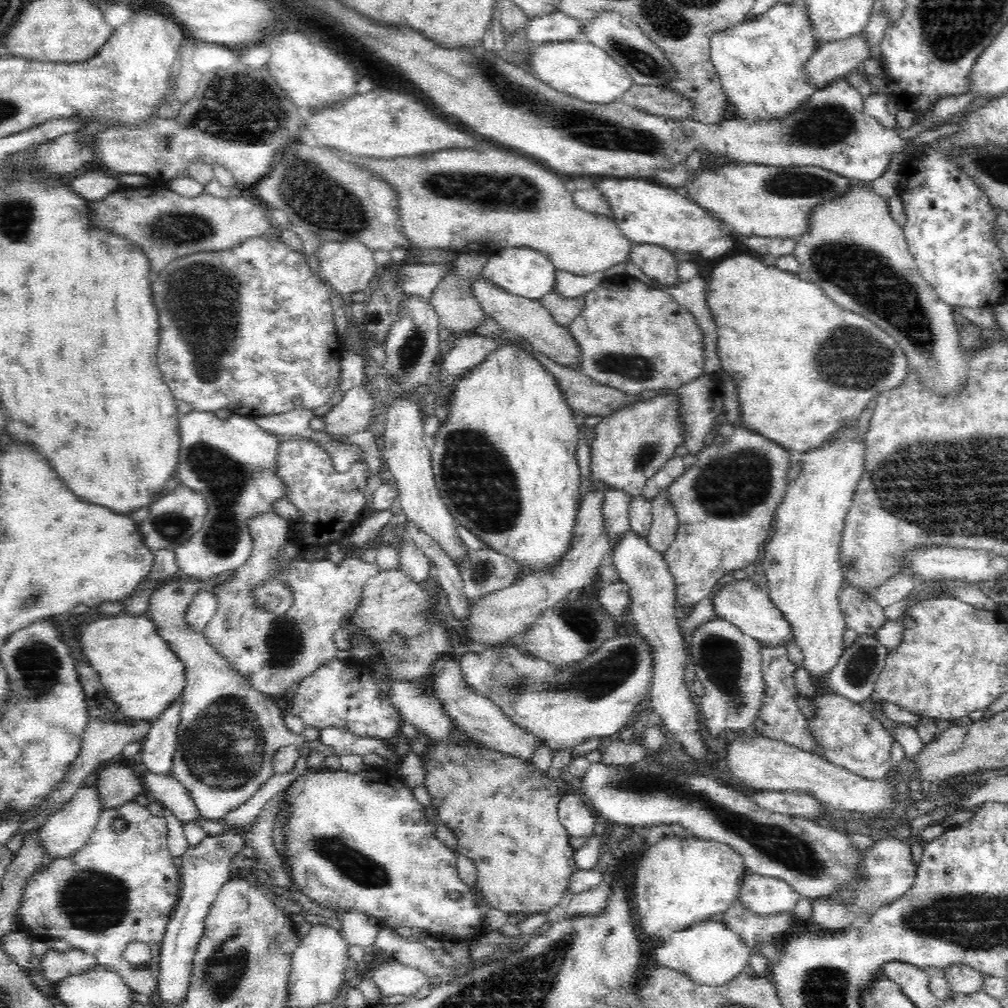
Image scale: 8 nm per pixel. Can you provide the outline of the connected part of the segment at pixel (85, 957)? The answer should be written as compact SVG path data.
M74 948L68 952L50 949L41 958L42 974L50 984L56 984L60 982L60 979L68 978L68 976L84 974L90 968L98 966L96 957L88 952Z

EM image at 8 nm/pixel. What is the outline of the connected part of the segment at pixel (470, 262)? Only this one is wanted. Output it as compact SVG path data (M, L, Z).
M468 250L460 252L454 261L453 269L433 290L429 303L433 311L438 315L442 329L450 328L454 332L476 332L477 326L485 319L486 312L482 310L472 289L468 286L469 280L480 278L481 270L489 256L484 252Z

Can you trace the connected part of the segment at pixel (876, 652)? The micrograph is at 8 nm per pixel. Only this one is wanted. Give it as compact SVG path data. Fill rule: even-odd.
M858 635L858 638L850 646L845 647L839 661L829 672L829 689L844 698L848 698L848 700L858 703L870 698L876 680L878 680L878 676L885 667L887 654L887 648L880 644L875 636Z

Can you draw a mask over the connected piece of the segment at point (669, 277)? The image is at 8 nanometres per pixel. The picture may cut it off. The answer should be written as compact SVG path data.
M636 245L630 251L629 258L646 276L664 288L676 286L678 262L674 261L674 252L658 245Z

